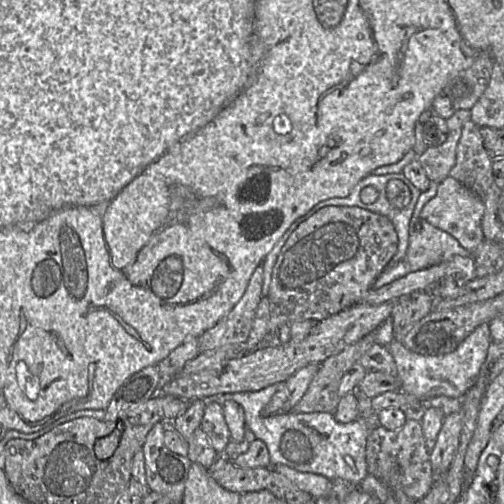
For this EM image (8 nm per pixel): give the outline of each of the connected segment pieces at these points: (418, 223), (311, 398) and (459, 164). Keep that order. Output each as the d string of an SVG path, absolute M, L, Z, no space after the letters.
M431 182L429 188L423 191L414 208L409 227L408 248L405 257L394 267L386 267L382 274L375 280L372 289L378 289L391 283L392 281L407 275L410 272L428 268L432 265L448 261L455 255L462 257L471 256L470 253L463 248L458 240L451 234L440 230L421 217L421 211L424 205L432 199L437 193L438 183Z
M370 332L338 354L324 360L293 412L334 414L341 400L338 389L343 375L375 343L374 335L375 332Z
M471 120L463 125L457 144L456 161L449 172L452 177L483 200L494 182L493 158L485 149L480 127Z

